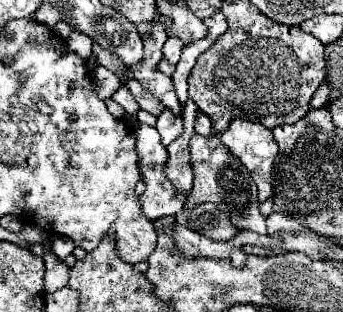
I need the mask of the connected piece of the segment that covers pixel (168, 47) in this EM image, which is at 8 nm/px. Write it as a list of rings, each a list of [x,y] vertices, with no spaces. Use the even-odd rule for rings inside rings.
[[[167,38],[167,42],[165,42],[165,46],[163,46],[163,54],[165,54],[165,60],[169,62],[169,64],[177,64],[179,62],[179,58],[181,58],[181,52],[183,52],[183,40],[179,40],[179,38]]]

